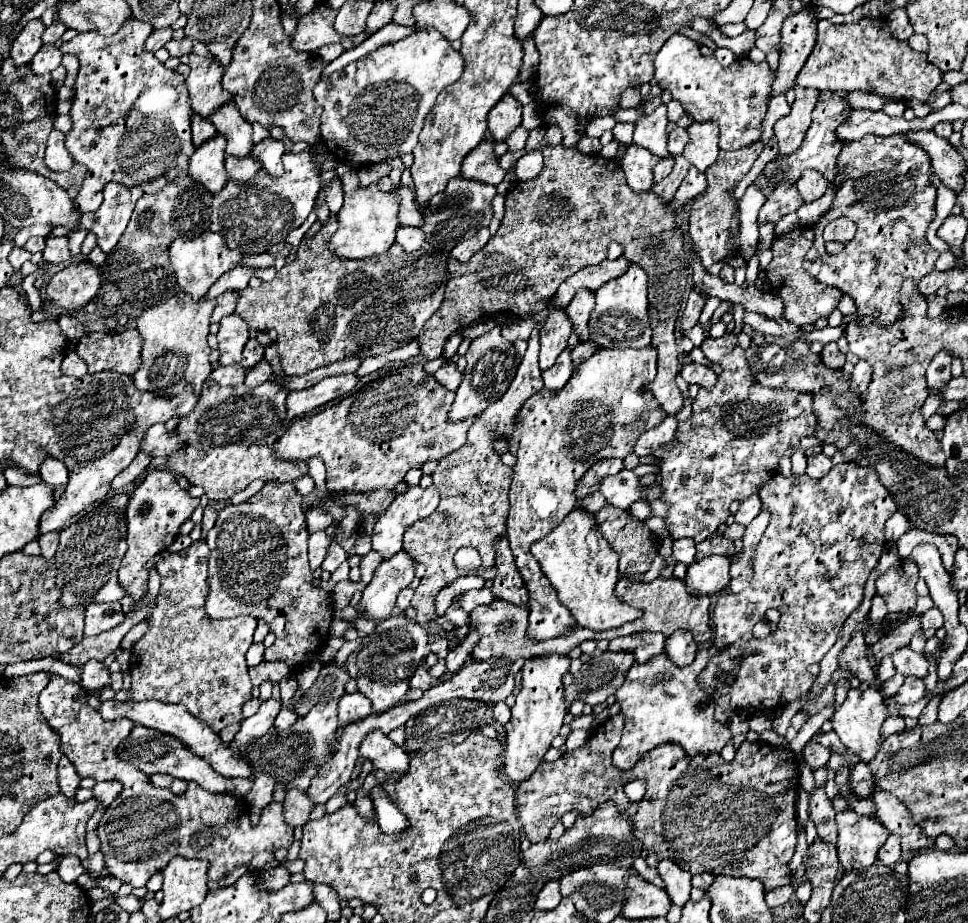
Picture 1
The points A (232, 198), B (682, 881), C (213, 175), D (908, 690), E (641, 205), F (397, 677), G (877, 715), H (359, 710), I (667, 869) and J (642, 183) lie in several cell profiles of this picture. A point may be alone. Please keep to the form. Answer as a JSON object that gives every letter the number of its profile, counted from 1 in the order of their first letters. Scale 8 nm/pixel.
{"A":1,"B":2,"C":3,"D":4,"E":5,"F":6,"G":7,"H":8,"I":2,"J":9}

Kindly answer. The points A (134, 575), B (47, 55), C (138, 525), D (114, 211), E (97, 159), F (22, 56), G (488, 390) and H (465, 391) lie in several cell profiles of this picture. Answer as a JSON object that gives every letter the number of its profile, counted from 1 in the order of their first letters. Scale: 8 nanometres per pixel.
{"A":1,"B":2,"C":1,"D":3,"E":4,"F":5,"G":6,"H":6}

